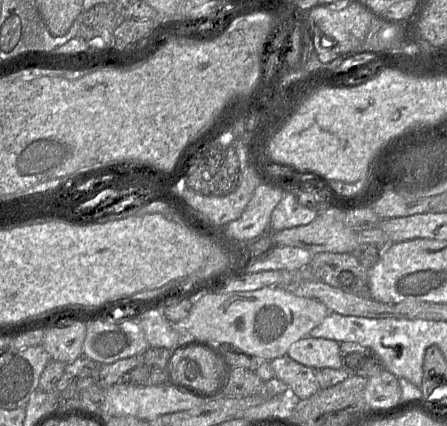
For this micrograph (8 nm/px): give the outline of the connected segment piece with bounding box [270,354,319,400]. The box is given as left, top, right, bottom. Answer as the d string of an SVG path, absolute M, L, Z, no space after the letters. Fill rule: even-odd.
M287 354L271 360L270 365L275 377L289 386L289 392L295 400L307 399L319 391L317 369L304 366Z

